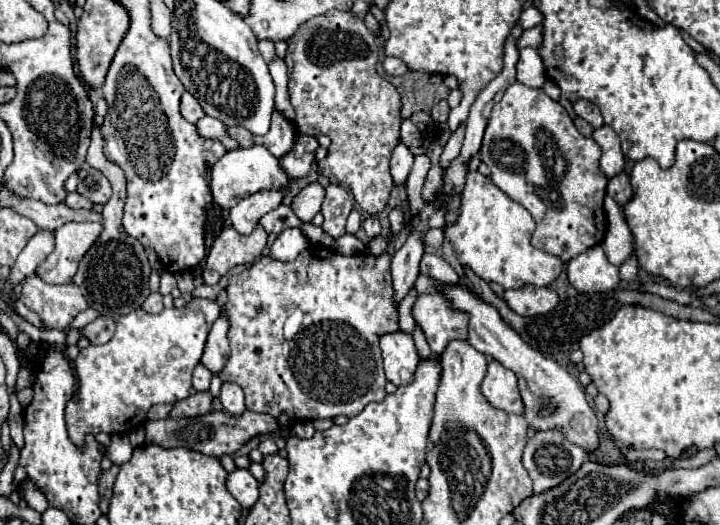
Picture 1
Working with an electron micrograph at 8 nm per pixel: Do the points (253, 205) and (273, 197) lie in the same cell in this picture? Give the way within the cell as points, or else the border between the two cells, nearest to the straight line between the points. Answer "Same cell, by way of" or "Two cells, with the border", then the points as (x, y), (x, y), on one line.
Same cell, by way of (264, 200)

